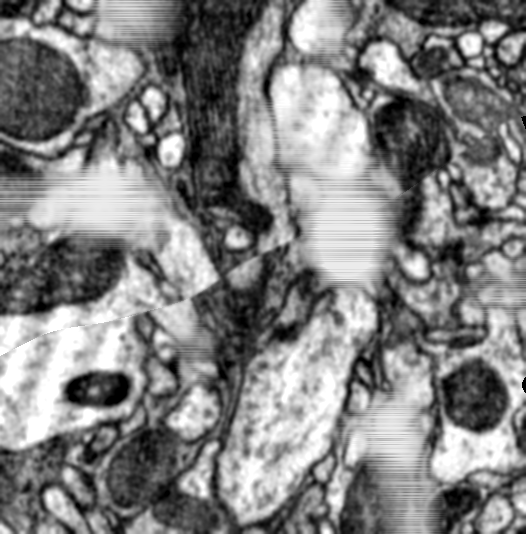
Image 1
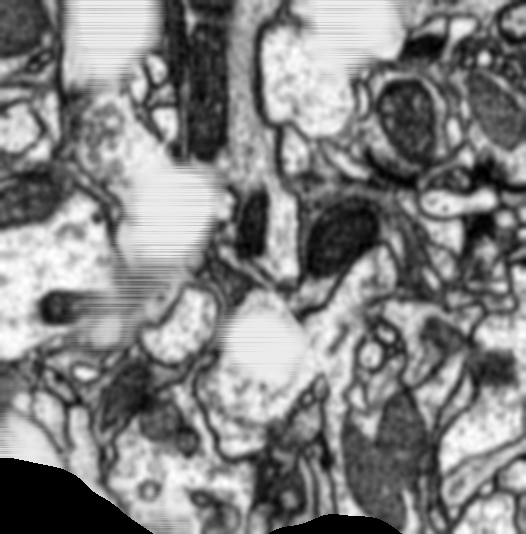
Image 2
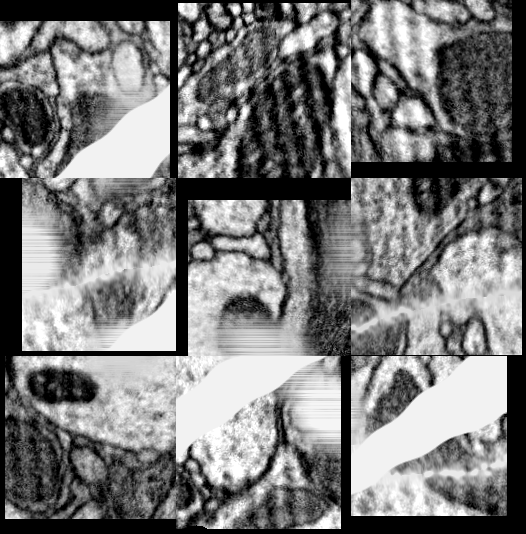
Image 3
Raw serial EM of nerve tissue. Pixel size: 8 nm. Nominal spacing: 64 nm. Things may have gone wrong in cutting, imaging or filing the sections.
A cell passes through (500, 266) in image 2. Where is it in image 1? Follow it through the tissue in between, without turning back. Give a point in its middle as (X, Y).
(467, 310)

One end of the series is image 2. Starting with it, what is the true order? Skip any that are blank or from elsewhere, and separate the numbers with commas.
2, 1, 3

